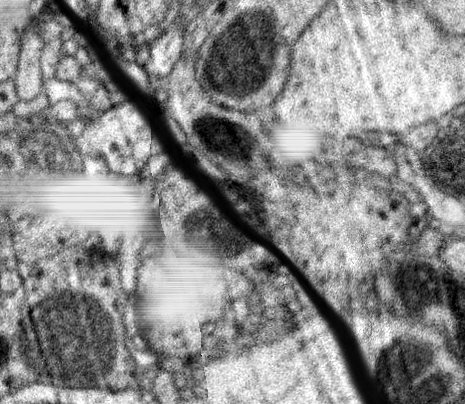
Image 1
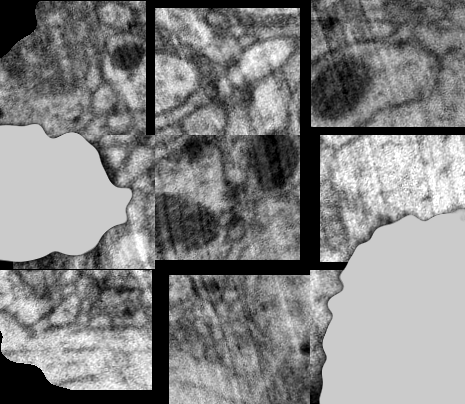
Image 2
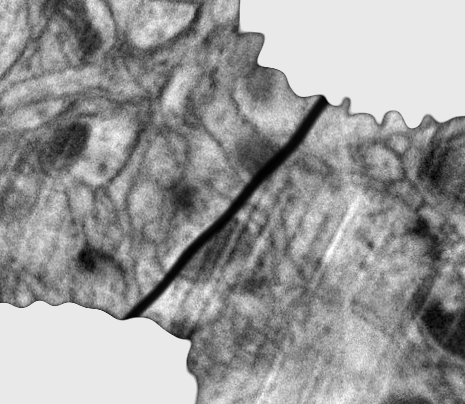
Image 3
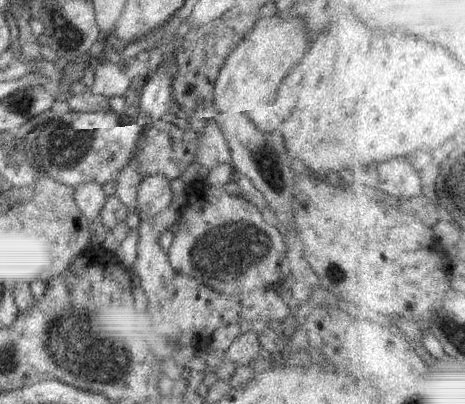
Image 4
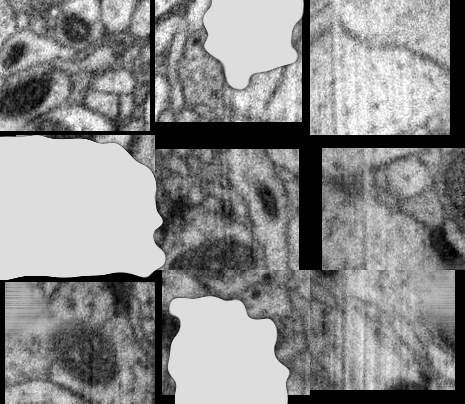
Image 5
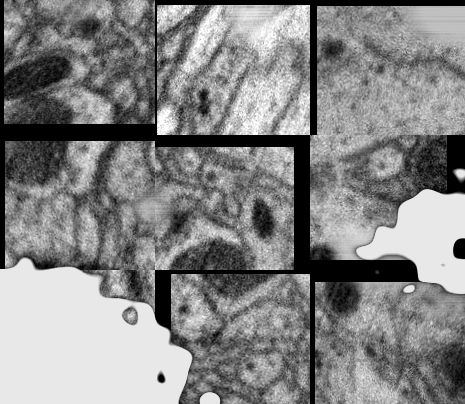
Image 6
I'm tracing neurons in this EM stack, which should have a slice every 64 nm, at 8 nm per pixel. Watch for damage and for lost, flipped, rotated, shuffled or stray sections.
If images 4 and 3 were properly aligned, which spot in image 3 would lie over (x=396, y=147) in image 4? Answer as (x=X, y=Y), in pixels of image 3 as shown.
(x=378, y=133)

